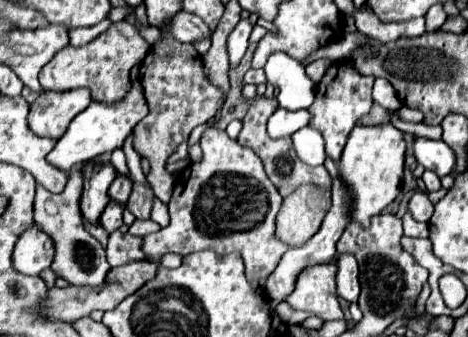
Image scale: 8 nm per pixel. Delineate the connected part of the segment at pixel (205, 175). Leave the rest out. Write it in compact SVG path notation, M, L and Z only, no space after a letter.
M213 127L205 129L203 137L201 137L201 149L203 149L201 161L191 163L175 179L173 197L169 201L171 223L165 229L159 229L157 233L147 235L145 243L143 243L143 251L155 263L159 263L165 253L179 253L179 255L187 257L189 253L203 251L203 249L215 249L217 253L239 251L245 261L247 281L253 285L255 291L265 293L265 281L267 281L269 273L273 273L273 269L281 261L283 253L287 251L287 245L275 237L275 215L281 207L283 197L279 195L275 185L271 185L269 177L265 175L261 159L251 149L241 147L237 141L229 139L229 135L225 131L219 131Z

